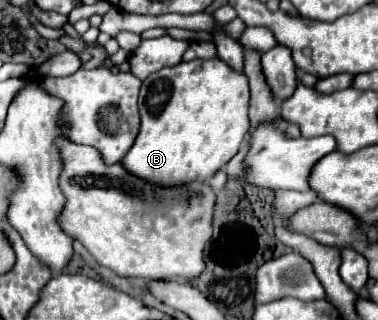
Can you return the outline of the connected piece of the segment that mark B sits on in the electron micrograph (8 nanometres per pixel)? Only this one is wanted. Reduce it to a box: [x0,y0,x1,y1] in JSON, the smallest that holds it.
[123,58,249,184]

